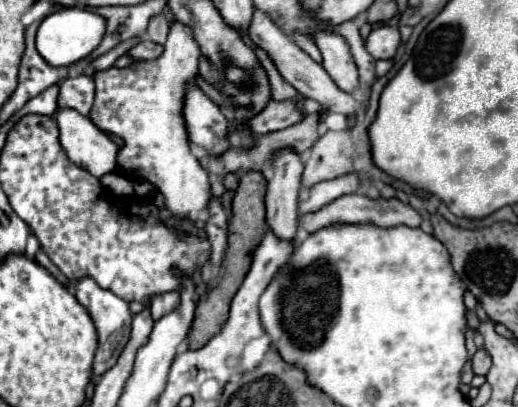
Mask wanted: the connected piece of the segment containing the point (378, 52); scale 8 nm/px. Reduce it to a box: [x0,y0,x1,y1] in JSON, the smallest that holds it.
[367,26,401,60]

